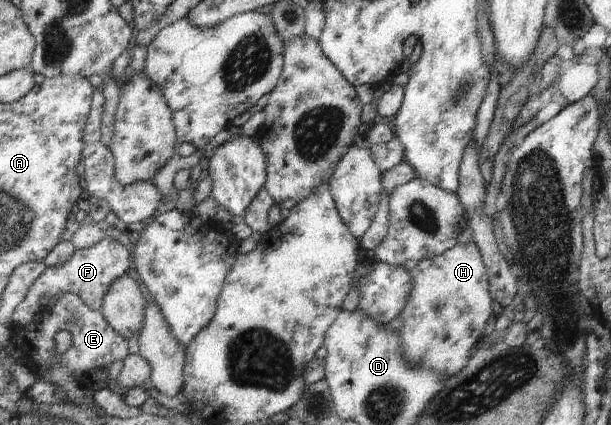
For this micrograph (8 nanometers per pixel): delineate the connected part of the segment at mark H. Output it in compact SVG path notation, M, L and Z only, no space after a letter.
M474 240L460 242L445 254L424 258L411 270L411 274L414 289L403 311L404 325L400 329L407 358L416 365L428 364L447 377L455 376L471 364L473 349L484 341L486 325L492 315L496 315L489 266L486 265L481 246Z

